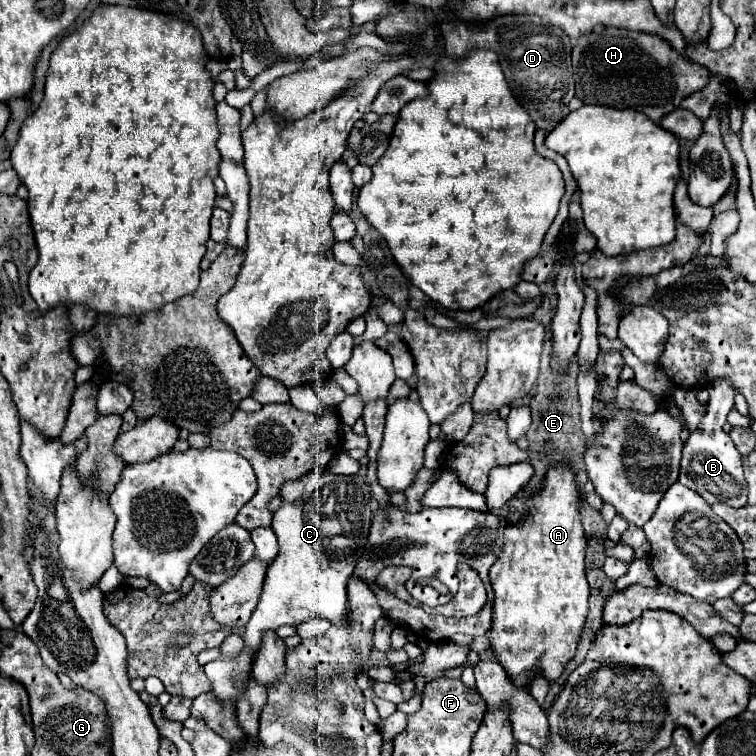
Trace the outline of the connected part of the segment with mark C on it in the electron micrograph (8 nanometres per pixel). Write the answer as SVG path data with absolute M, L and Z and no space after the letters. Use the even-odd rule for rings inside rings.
M315 468L291 484L281 488L283 506L275 512L273 532L279 540L279 554L267 568L263 592L251 620L243 632L243 650L237 656L221 656L205 664L205 674L211 682L211 694L221 704L237 704L245 684L249 682L253 658L267 630L277 630L285 624L299 626L311 618L327 618L335 626L349 624L347 578L355 570L355 560L363 554L371 528L371 490L363 476L335 476L325 468ZM327 498L335 498L335 514L325 512Z

